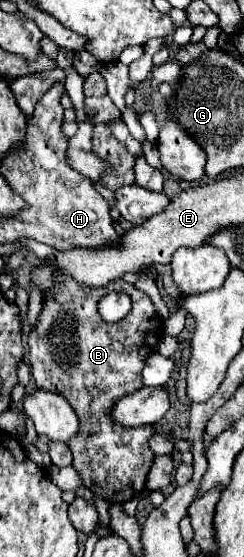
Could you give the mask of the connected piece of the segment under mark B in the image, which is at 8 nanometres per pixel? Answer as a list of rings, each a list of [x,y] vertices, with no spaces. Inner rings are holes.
[[[58,276],[58,290],[44,300],[36,330],[32,330],[30,368],[32,376],[48,378],[52,388],[62,394],[74,408],[80,428],[66,444],[74,456],[74,470],[82,482],[110,504],[122,504],[138,496],[146,488],[146,474],[152,466],[154,452],[148,448],[148,438],[154,426],[122,428],[112,424],[108,412],[124,394],[142,388],[142,360],[156,352],[162,336],[162,322],[154,312],[150,298],[124,280],[112,280],[104,288],[82,288],[70,276]],[[110,292],[124,292],[132,298],[132,310],[120,322],[104,322],[98,314],[98,302]]]

